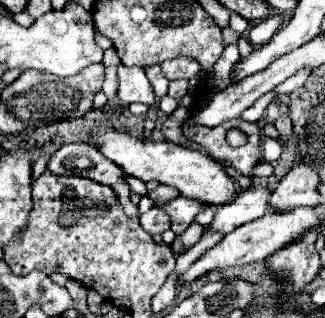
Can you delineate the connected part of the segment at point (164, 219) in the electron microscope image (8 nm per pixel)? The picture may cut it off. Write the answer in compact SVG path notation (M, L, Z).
M152 208L146 214L142 214L140 216L140 224L150 234L162 234L166 228L170 228L168 214L162 212L162 210L158 210L158 208Z

